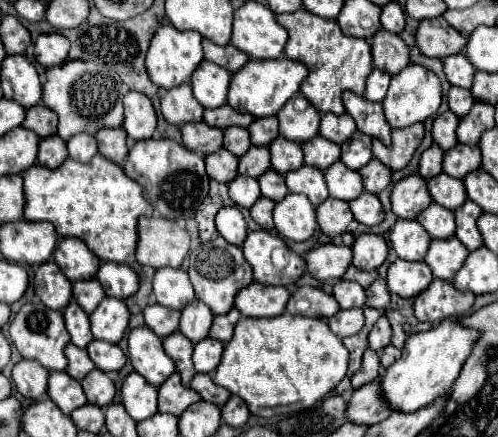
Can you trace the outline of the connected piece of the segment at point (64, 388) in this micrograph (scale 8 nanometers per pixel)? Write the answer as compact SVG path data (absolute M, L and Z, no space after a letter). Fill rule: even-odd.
M51 372L47 394L65 414L71 414L75 408L87 404L81 384L73 380L67 372Z

